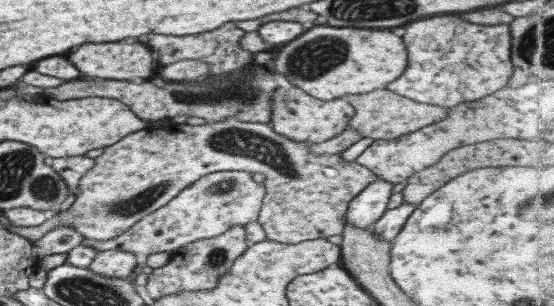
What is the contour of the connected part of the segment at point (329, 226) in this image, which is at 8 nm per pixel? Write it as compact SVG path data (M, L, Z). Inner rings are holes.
M234 117L223 118L218 122L207 121L196 126L174 123L137 130L106 146L94 160L94 166L91 166L78 181L79 193L75 195L69 208L57 211L54 217L46 219L36 228L16 228L16 235L24 236L32 244L52 228L70 226L76 234L80 234L86 240L108 241L124 233L144 216L164 206L201 176L220 171L246 171L259 172L265 178L262 183L264 196L260 200L256 222L262 228L266 239L294 245L306 240L341 235L346 220L344 219L346 203L377 179L368 169L355 162L342 160L339 154L312 154L306 143L294 142L276 134L266 123L242 122Z

